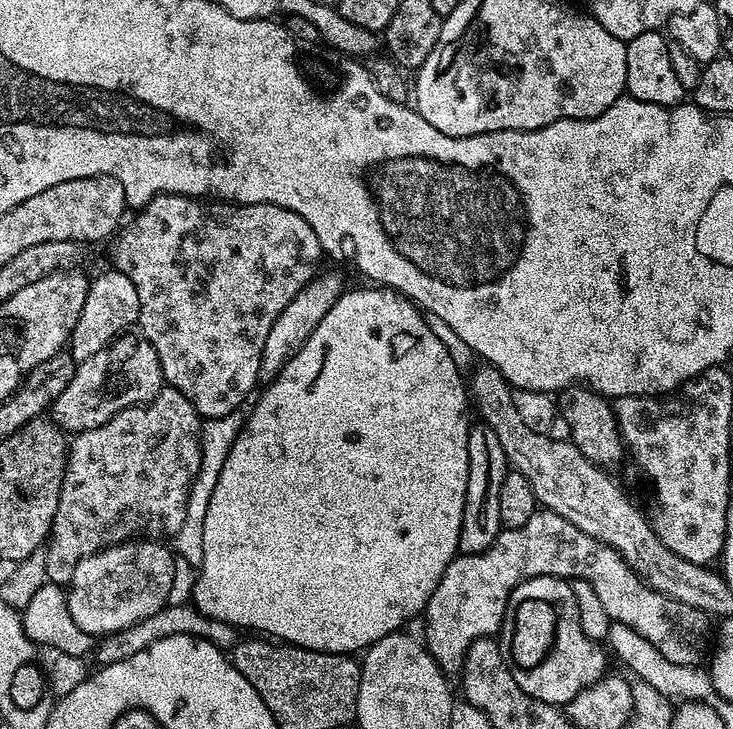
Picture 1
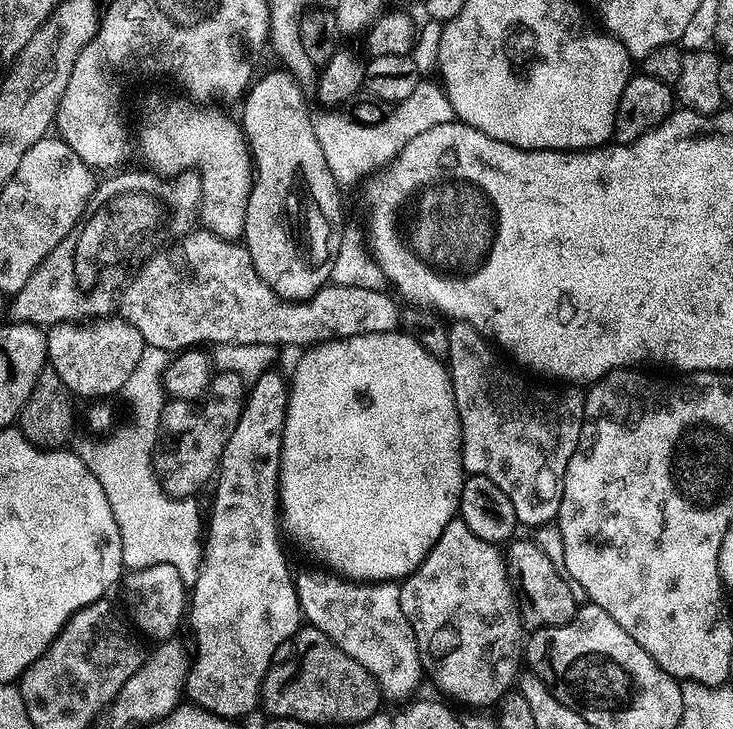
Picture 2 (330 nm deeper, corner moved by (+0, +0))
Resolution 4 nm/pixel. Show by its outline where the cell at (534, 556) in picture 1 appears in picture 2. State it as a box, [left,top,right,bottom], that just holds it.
[400,518,522,710]

